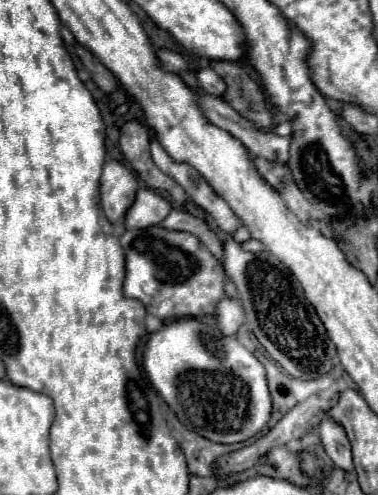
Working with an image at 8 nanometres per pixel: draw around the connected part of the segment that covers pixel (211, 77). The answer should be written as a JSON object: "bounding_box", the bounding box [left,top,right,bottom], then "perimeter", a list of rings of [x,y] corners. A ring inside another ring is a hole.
{"bounding_box":[198,69,226,97],"perimeter":[[[200,69],[198,73],[198,83],[200,87],[208,93],[208,95],[214,95],[214,97],[222,97],[226,93],[226,83],[222,81],[222,77],[218,77],[212,69]]]}

